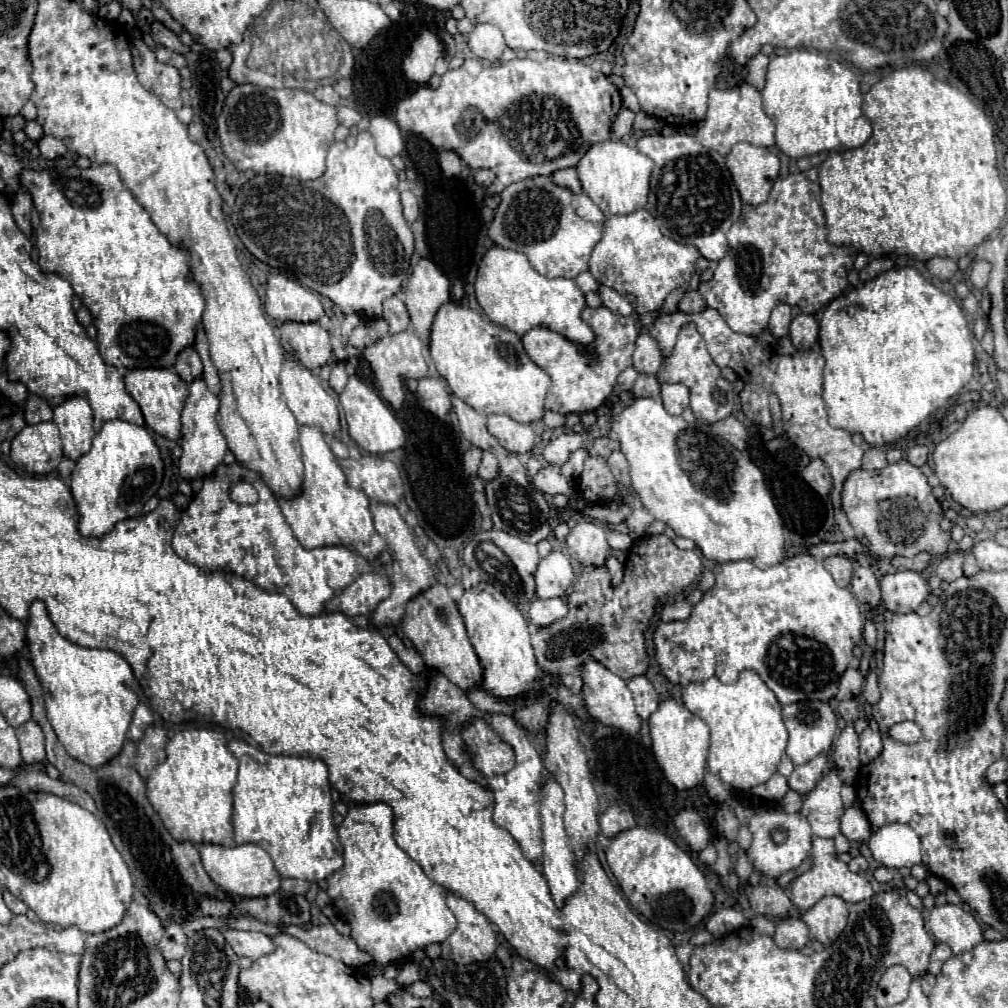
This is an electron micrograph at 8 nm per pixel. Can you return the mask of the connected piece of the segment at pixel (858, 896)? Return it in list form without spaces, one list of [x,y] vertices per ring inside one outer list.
[[[814,837],[812,841],[812,867],[802,875],[798,875],[790,887],[792,887],[792,903],[802,913],[806,913],[822,897],[828,897],[828,895],[842,897],[846,903],[860,903],[862,899],[870,899],[870,895],[874,895],[874,889],[866,877],[850,873],[848,865],[836,859],[834,839],[822,839],[822,837]]]

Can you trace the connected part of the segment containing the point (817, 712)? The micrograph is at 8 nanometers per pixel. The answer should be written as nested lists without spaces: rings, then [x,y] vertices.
[[[798,701],[792,705],[784,705],[782,719],[784,719],[784,725],[790,735],[786,755],[792,759],[794,765],[802,765],[802,763],[810,761],[816,755],[830,749],[838,723],[836,723],[836,715],[828,703],[824,703],[824,701]]]

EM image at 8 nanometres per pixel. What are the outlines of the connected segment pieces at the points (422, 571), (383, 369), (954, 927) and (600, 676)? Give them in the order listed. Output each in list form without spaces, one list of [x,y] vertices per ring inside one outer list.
[[[372,501],[370,503],[370,511],[372,511],[372,517],[374,517],[374,527],[376,531],[386,539],[388,543],[388,549],[390,549],[390,555],[394,559],[392,563],[392,569],[394,569],[394,575],[392,575],[392,593],[388,599],[384,599],[372,613],[372,623],[374,627],[388,627],[392,623],[398,623],[404,613],[406,613],[406,603],[416,597],[422,589],[434,585],[438,581],[438,573],[436,573],[436,565],[432,565],[422,553],[420,549],[416,547],[414,543],[414,535],[410,531],[410,527],[406,525],[406,521],[402,519],[402,515],[398,513],[398,509],[394,505],[388,505],[388,503],[376,503]]]
[[[404,331],[398,335],[388,335],[374,345],[364,349],[364,359],[372,365],[372,371],[378,381],[378,393],[384,401],[392,405],[394,411],[400,411],[404,403],[404,381],[406,379],[422,379],[428,375],[428,361],[424,357],[422,341],[414,331]]]
[[[942,905],[930,911],[930,931],[940,943],[946,943],[954,953],[970,951],[982,937],[982,927],[972,913],[966,913],[958,905]]]
[[[586,661],[586,663],[582,663],[582,681],[584,681],[584,685],[582,685],[584,705],[586,705],[586,711],[594,719],[600,719],[604,725],[618,727],[620,731],[624,731],[632,737],[640,737],[640,717],[636,713],[632,693],[628,691],[624,679],[620,679],[618,675],[614,675],[612,671],[602,667],[602,663],[598,663],[598,661]]]

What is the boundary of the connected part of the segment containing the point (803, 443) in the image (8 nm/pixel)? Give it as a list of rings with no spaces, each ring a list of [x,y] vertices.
[[[704,309],[702,313],[694,313],[694,315],[686,315],[686,313],[676,311],[676,313],[656,319],[650,329],[650,335],[658,341],[664,355],[670,355],[670,351],[676,343],[678,329],[690,321],[698,325],[698,331],[704,337],[714,363],[718,367],[732,367],[736,371],[736,375],[740,379],[744,379],[746,387],[740,393],[740,401],[742,401],[744,415],[752,423],[762,425],[762,427],[772,427],[770,409],[768,409],[768,395],[770,393],[778,395],[780,405],[782,405],[784,431],[788,435],[788,439],[794,445],[798,445],[800,449],[804,449],[808,457],[820,457],[826,463],[826,467],[834,479],[834,487],[832,487],[830,497],[832,497],[834,507],[840,509],[842,485],[844,485],[846,477],[850,475],[850,471],[854,471],[862,465],[864,451],[862,451],[862,447],[856,447],[852,443],[848,431],[834,429],[828,423],[828,415],[826,415],[826,407],[824,407],[824,399],[822,399],[822,369],[824,369],[822,355],[816,349],[796,351],[794,355],[778,355],[778,353],[769,351],[765,346],[760,345],[756,337],[748,337],[748,335],[740,335],[740,333],[730,331],[730,327],[726,325],[726,321],[720,317],[720,313],[716,309]]]

